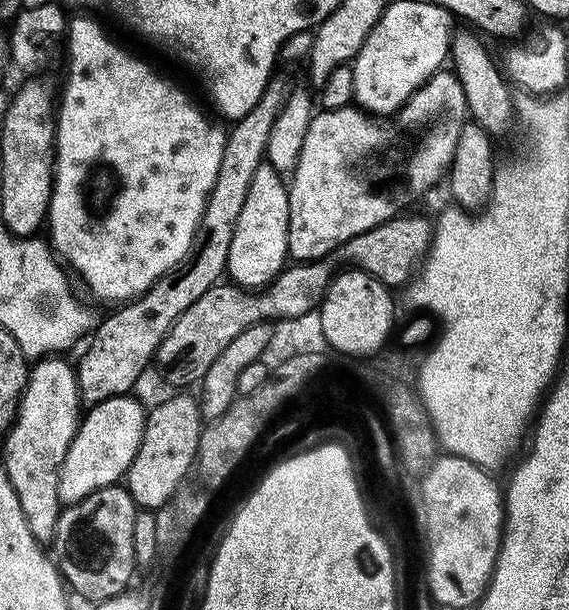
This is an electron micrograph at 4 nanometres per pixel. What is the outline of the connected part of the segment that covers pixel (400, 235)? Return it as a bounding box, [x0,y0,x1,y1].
[336,215,434,287]

